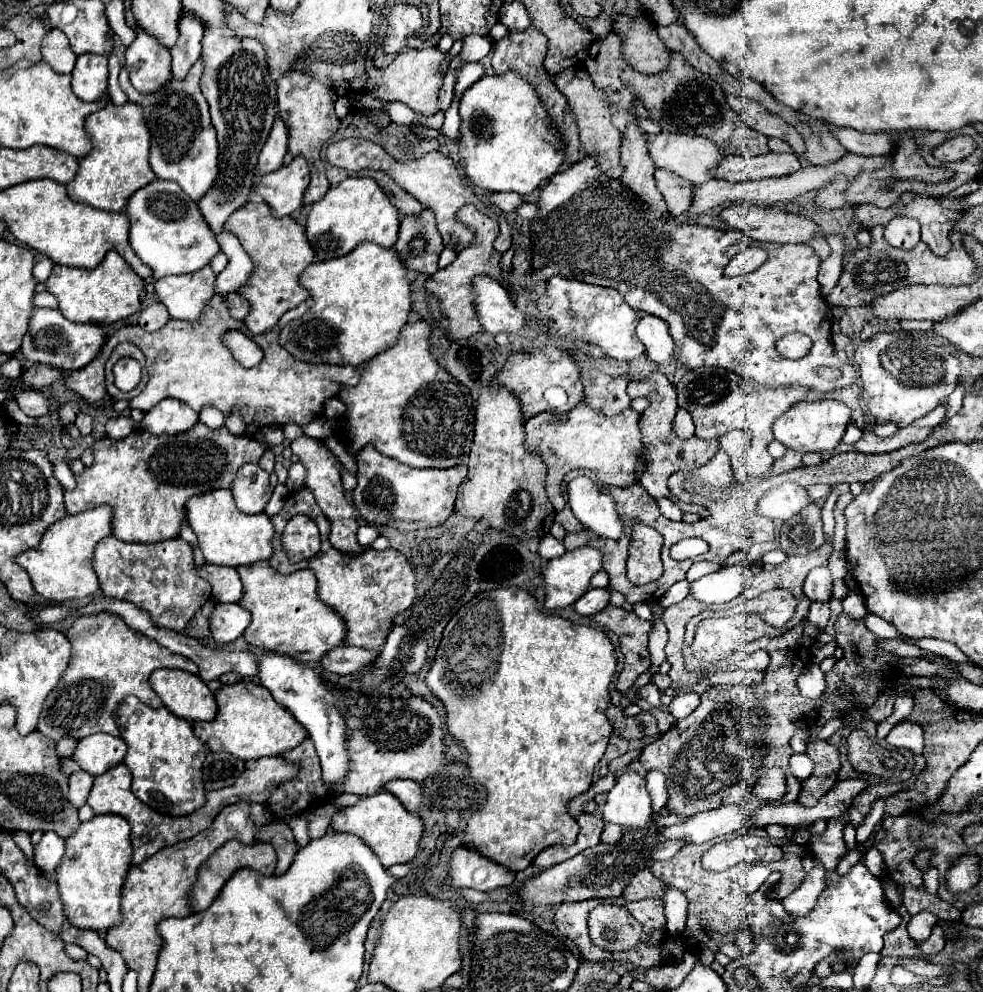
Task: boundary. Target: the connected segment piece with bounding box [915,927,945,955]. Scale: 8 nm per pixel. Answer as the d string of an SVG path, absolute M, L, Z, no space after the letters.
M935 927L935 929L931 931L929 939L925 939L925 941L915 941L915 943L917 943L917 949L919 949L923 955L935 955L935 953L939 953L939 951L945 947L945 939L943 939L939 927Z

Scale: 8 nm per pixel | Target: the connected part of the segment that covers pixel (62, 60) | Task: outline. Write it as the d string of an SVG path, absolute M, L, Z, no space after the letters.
M59 29L47 31L47 35L43 37L41 53L53 71L57 71L57 73L71 73L73 71L77 55L71 51L69 39L65 37L65 33L61 33Z

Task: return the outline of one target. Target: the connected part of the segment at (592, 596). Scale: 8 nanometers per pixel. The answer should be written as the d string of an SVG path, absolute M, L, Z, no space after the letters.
M589 589L579 601L575 601L575 611L581 615L595 615L601 613L609 605L611 593L607 589Z

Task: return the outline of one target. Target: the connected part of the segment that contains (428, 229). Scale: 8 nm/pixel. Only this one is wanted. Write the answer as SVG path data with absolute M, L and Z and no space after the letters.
M425 209L419 217L403 217L399 239L395 249L401 261L413 269L427 275L433 275L439 267L439 255L443 251L441 233L437 231L435 217L431 209Z

